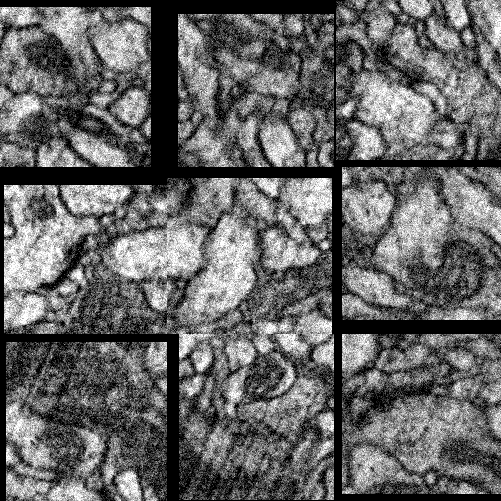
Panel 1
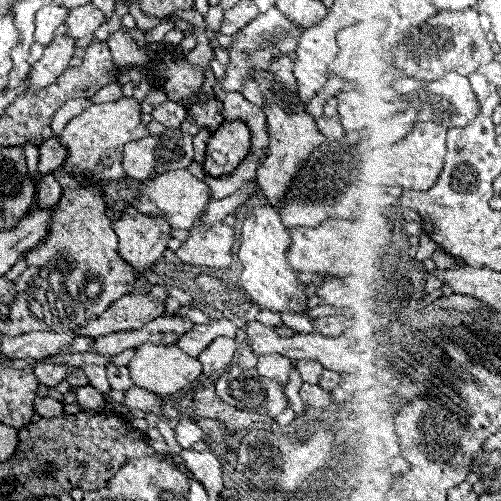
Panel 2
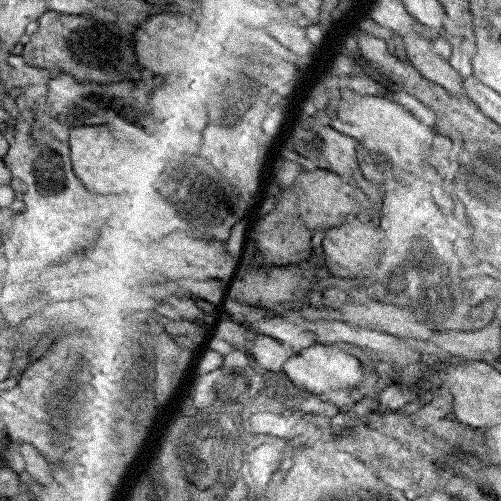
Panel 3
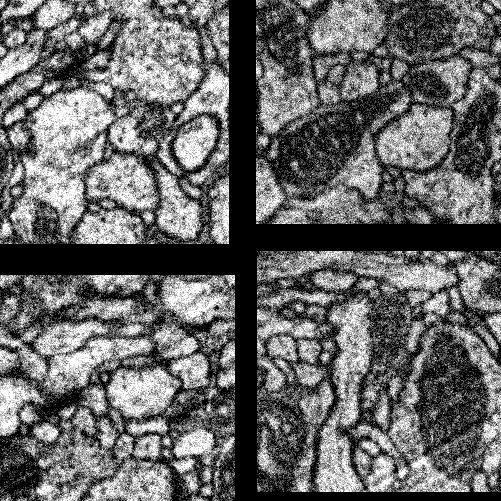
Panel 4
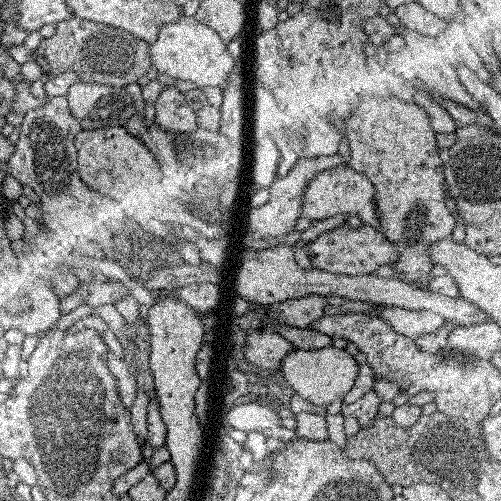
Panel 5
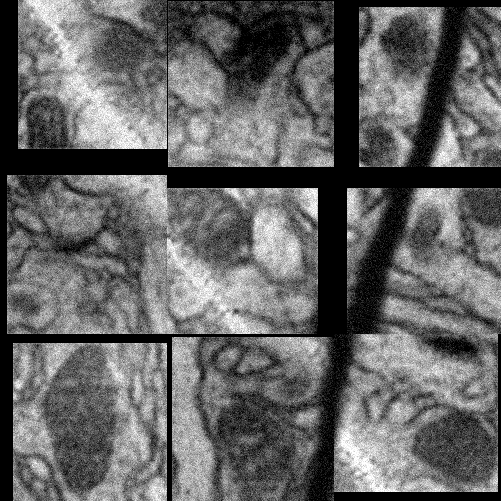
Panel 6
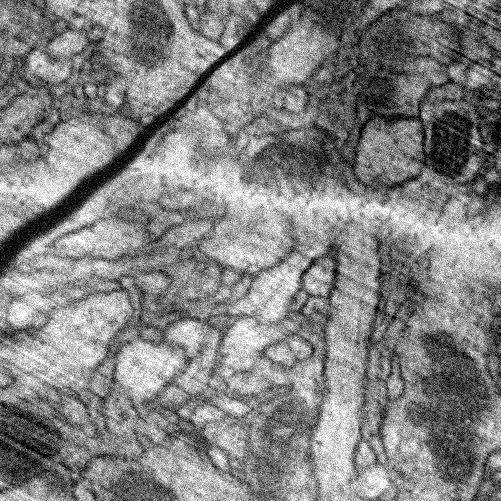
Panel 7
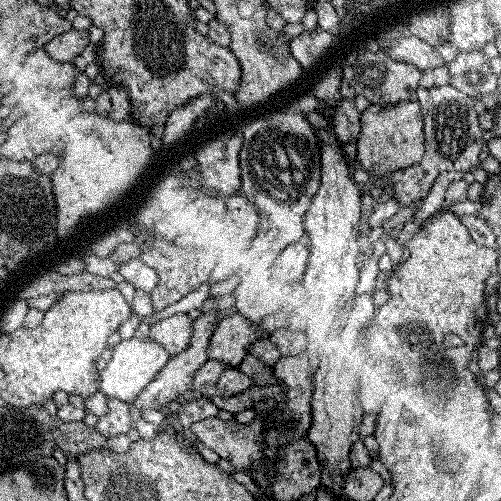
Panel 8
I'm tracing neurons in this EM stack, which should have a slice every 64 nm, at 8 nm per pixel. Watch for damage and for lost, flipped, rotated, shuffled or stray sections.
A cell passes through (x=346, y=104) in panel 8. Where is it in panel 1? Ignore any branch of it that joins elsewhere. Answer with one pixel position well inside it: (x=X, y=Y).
(x=132, y=110)

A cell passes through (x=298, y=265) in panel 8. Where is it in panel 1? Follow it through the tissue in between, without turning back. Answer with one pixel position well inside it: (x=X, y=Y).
(x=161, y=296)

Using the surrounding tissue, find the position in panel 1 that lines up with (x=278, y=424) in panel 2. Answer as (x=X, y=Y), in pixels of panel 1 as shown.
(x=234, y=412)

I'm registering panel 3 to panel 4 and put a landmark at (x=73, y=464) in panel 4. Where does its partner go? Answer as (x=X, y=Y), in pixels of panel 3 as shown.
(x=396, y=448)

